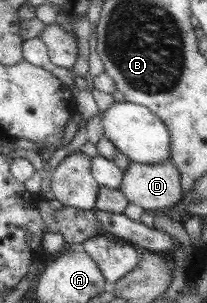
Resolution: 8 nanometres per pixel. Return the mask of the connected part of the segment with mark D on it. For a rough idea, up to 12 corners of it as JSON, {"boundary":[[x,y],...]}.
{"boundary":[[172,161],[131,162],[118,190],[147,212],[183,201]]}

